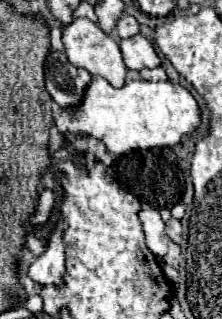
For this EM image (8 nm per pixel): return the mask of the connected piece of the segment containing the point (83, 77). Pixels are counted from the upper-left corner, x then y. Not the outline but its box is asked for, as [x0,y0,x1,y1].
[44,51,92,109]

